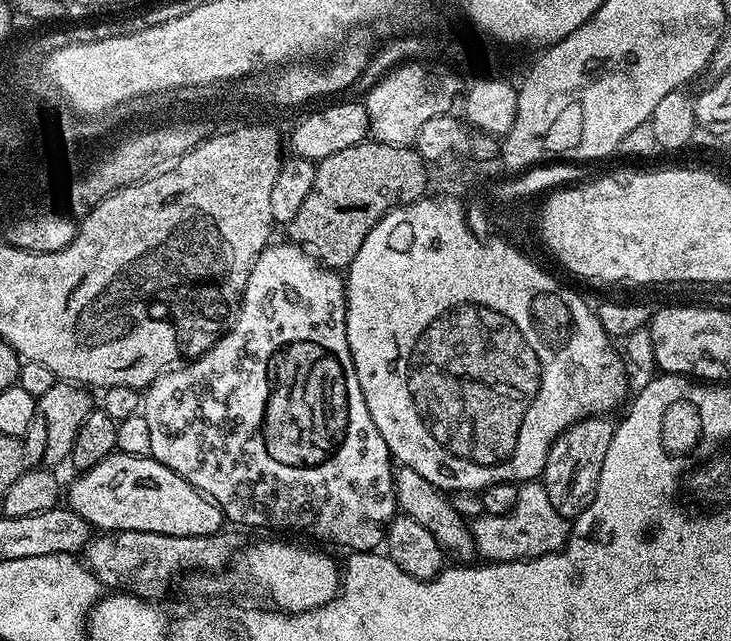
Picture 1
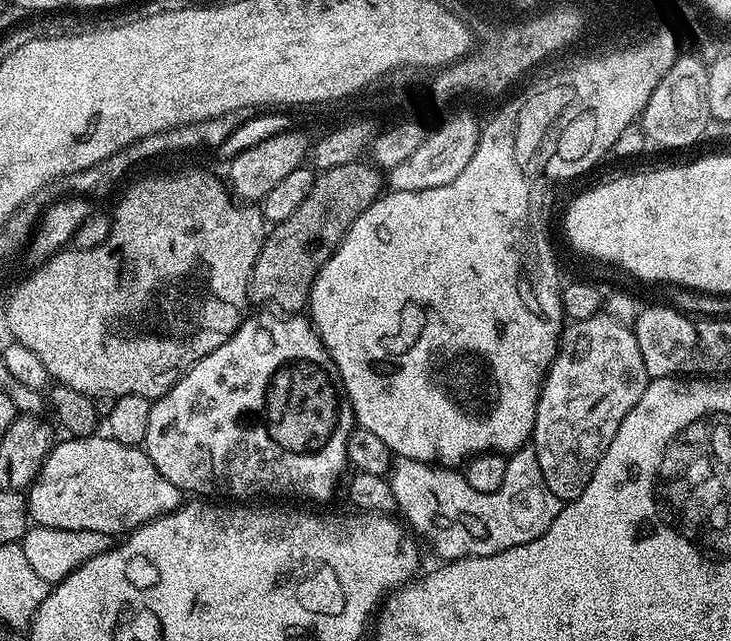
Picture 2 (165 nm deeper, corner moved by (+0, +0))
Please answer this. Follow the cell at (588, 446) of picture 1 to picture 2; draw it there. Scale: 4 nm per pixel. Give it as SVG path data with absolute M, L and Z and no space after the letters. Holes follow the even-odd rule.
M597 314L585 320L569 323L567 327L565 327L560 338L560 347L556 350L556 357L552 360L552 365L549 366L548 371L545 372L540 385L540 396L536 399L536 417L534 418L534 426L532 427L530 437L531 447L536 450L538 466L542 466L542 478L546 482L546 486L561 502L577 500L586 490L586 486L590 482L590 478L594 474L598 462L606 454L610 442L614 442L614 434L618 434L618 426L622 426L626 414L630 414L630 410L636 405L638 398L642 398L649 379L650 377L646 366L642 362L642 350L638 350L638 342L636 341L636 334L633 329L619 325L614 318L607 314Z

